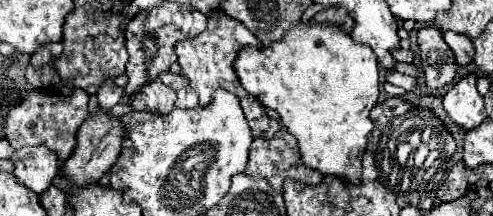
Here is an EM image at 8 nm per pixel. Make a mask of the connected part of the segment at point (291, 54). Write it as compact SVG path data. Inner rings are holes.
M296 24L288 30L284 40L272 44L270 48L244 48L236 58L234 70L248 94L256 96L256 100L260 100L266 108L280 114L284 128L298 140L300 158L308 168L324 176L342 178L354 186L358 184L362 176L362 154L366 150L368 134L374 130L370 110L376 106L380 96L378 62L376 54L368 46L354 42L350 34L340 28L330 28L326 24Z

